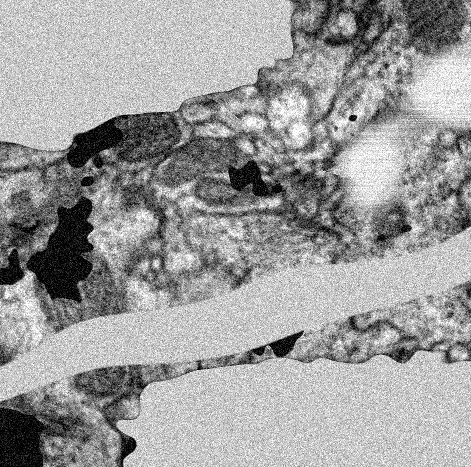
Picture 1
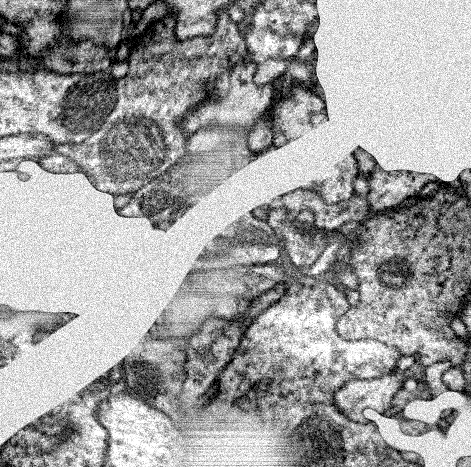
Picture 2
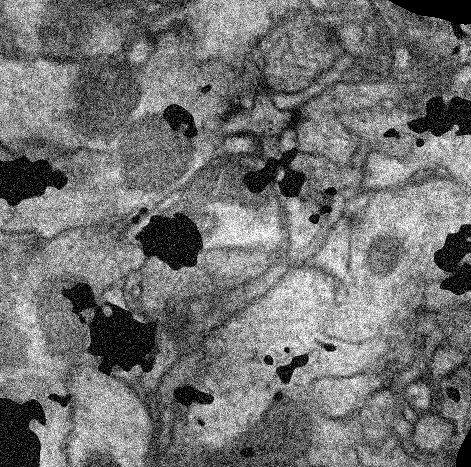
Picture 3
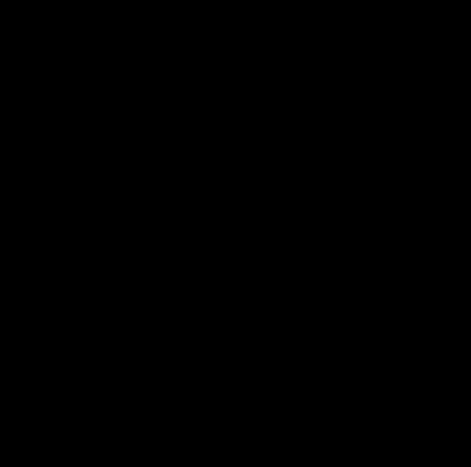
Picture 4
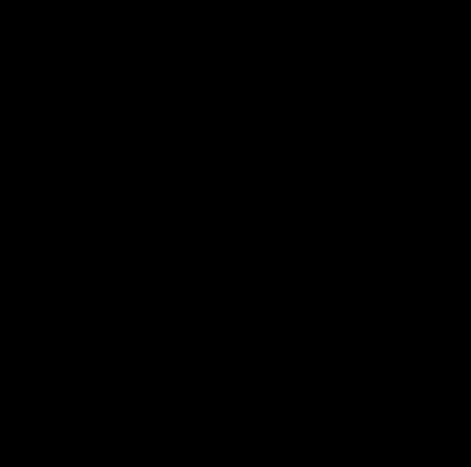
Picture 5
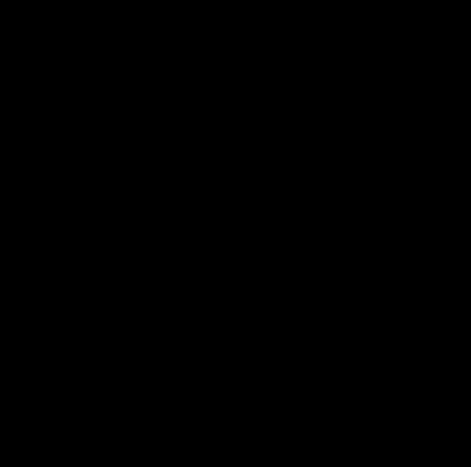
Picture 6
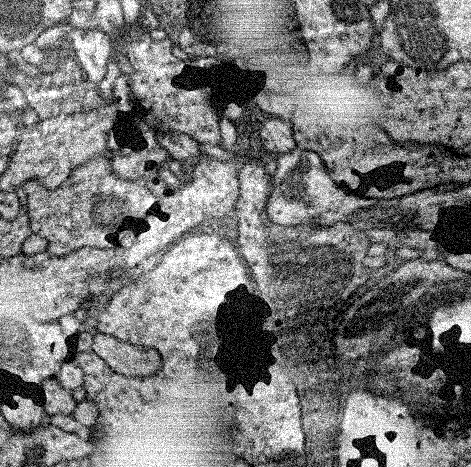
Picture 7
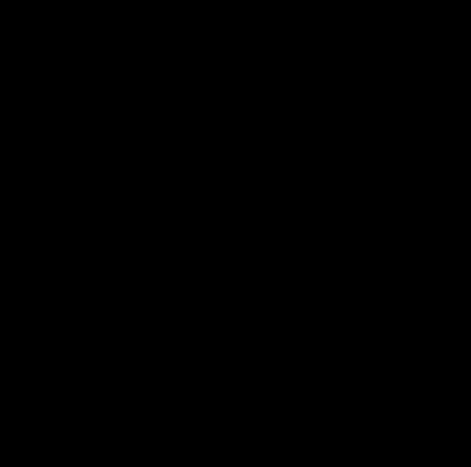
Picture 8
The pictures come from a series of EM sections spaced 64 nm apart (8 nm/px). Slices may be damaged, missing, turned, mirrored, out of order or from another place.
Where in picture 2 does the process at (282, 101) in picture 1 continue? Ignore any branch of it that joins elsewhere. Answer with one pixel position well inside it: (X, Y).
(299, 123)

